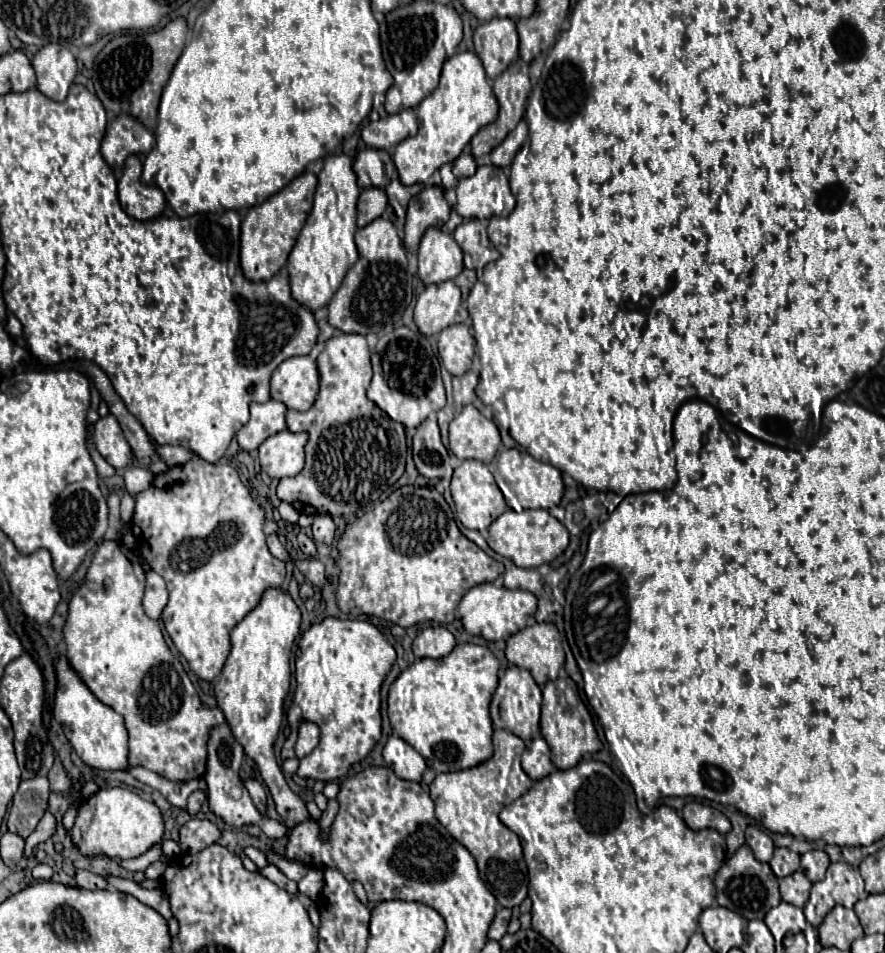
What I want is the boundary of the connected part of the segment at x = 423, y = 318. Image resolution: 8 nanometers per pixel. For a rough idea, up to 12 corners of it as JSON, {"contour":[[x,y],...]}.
{"contour":[[453,280],[429,284],[417,298],[415,324],[435,336],[461,322]]}

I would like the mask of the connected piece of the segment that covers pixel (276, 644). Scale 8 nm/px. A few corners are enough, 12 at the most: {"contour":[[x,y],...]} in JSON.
{"contour":[[281,588],[231,630],[217,704],[287,828],[311,818],[273,756],[301,610]]}

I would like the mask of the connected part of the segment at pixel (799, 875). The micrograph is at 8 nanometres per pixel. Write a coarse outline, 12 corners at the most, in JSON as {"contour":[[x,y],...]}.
{"contour":[[801,870],[781,878],[781,898],[805,906],[811,882]]}

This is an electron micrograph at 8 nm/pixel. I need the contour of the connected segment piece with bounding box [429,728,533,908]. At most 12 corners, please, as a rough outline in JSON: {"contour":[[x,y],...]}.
{"contour":[[493,734],[491,760],[437,774],[437,820],[475,856],[505,908],[527,896],[519,836],[499,820],[533,782],[525,742]]}

